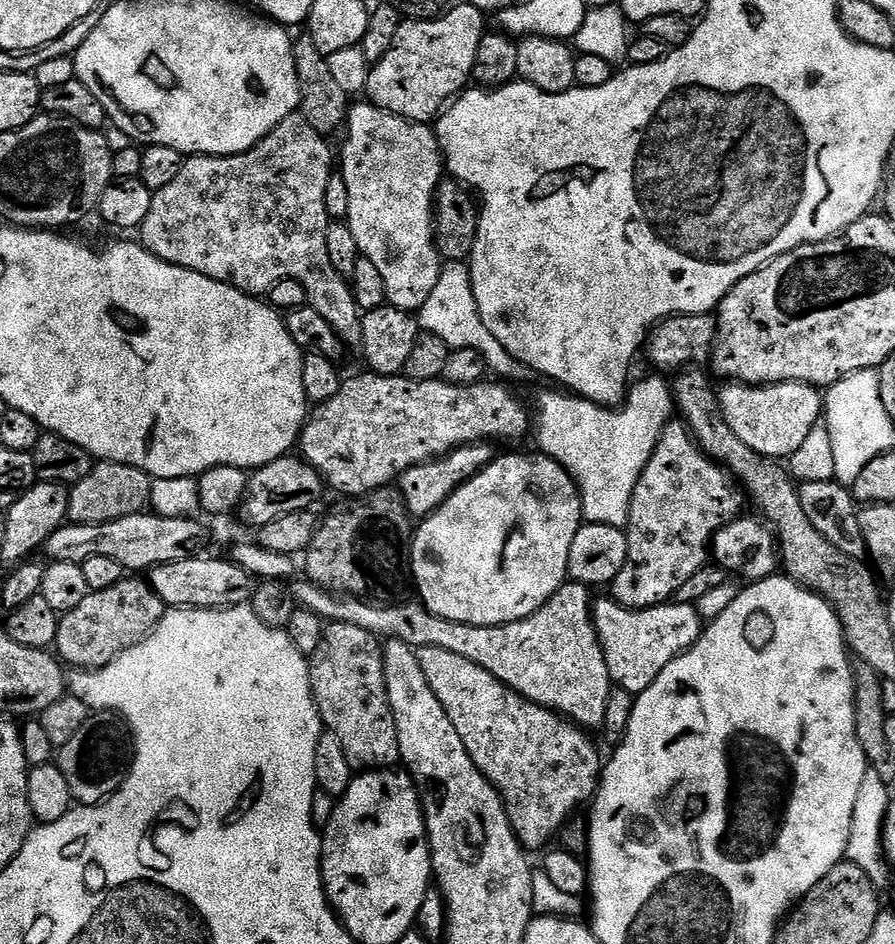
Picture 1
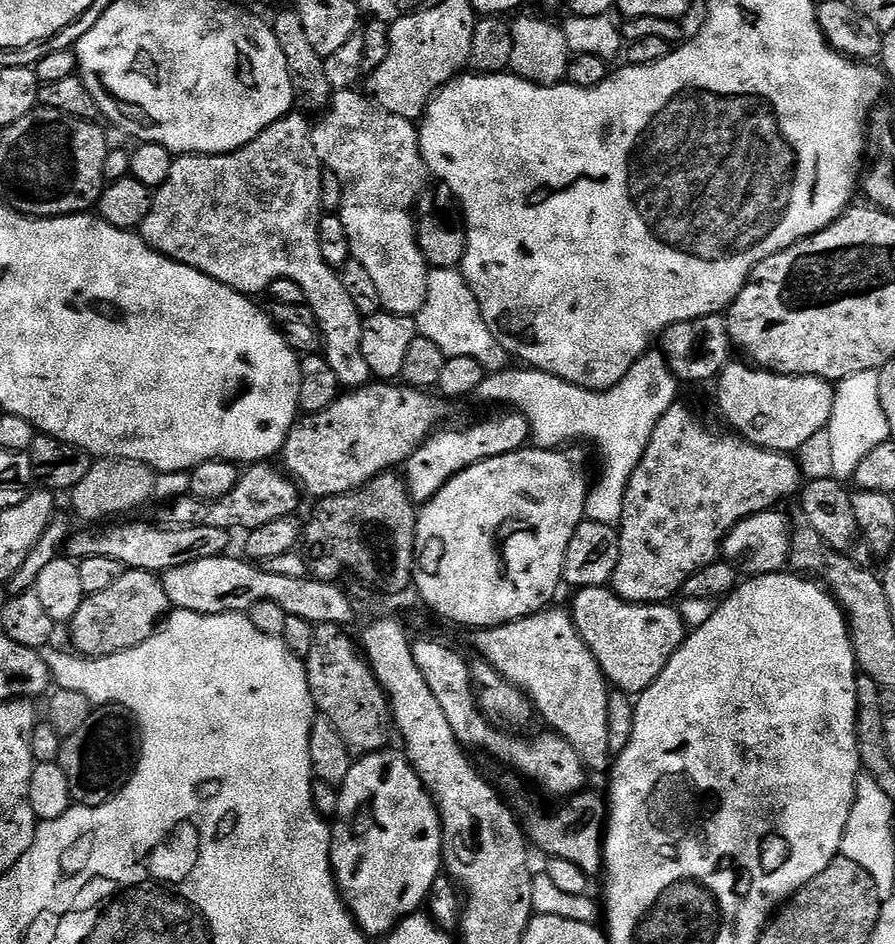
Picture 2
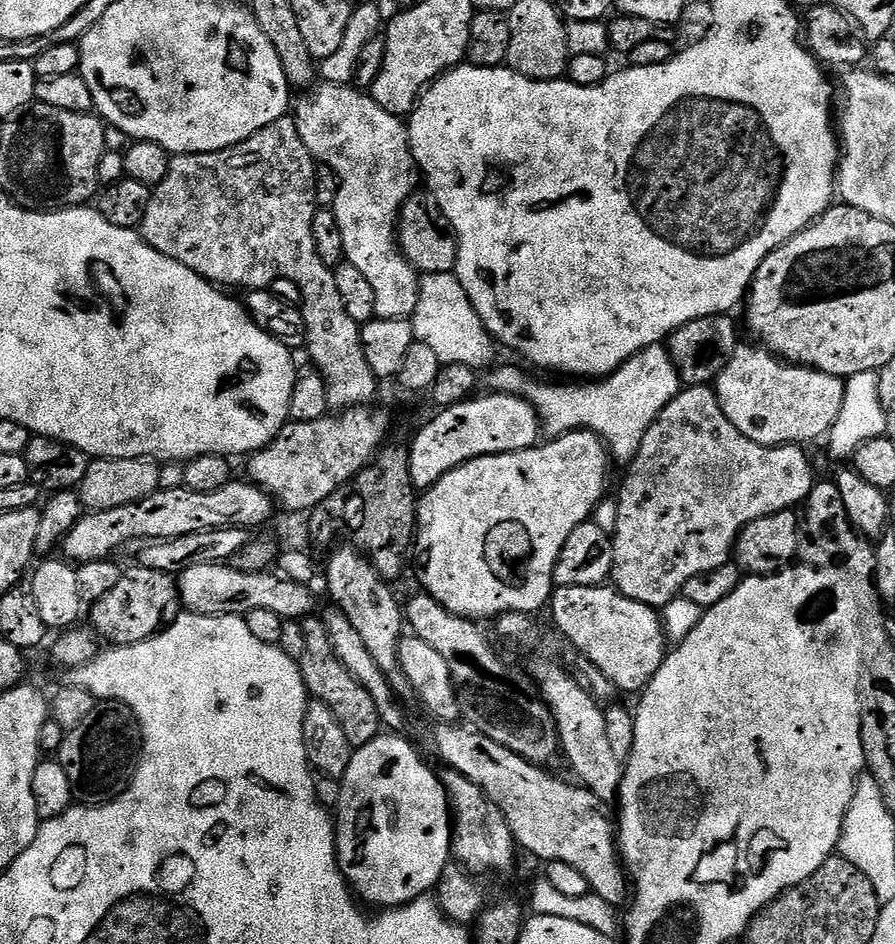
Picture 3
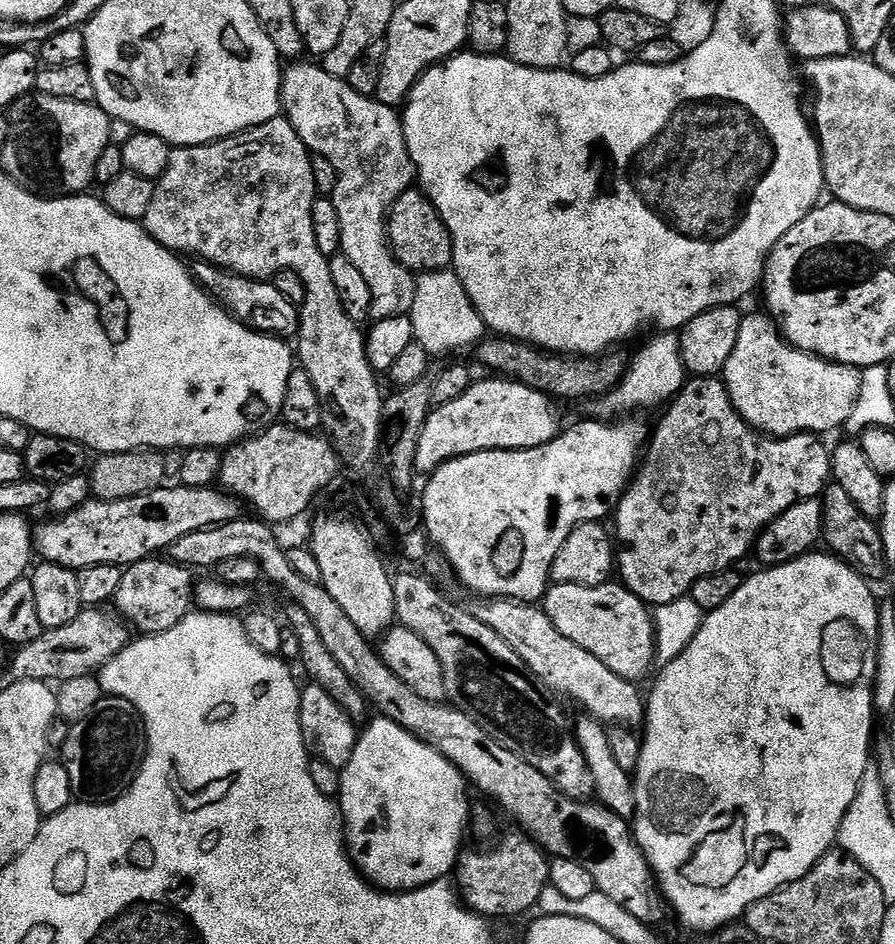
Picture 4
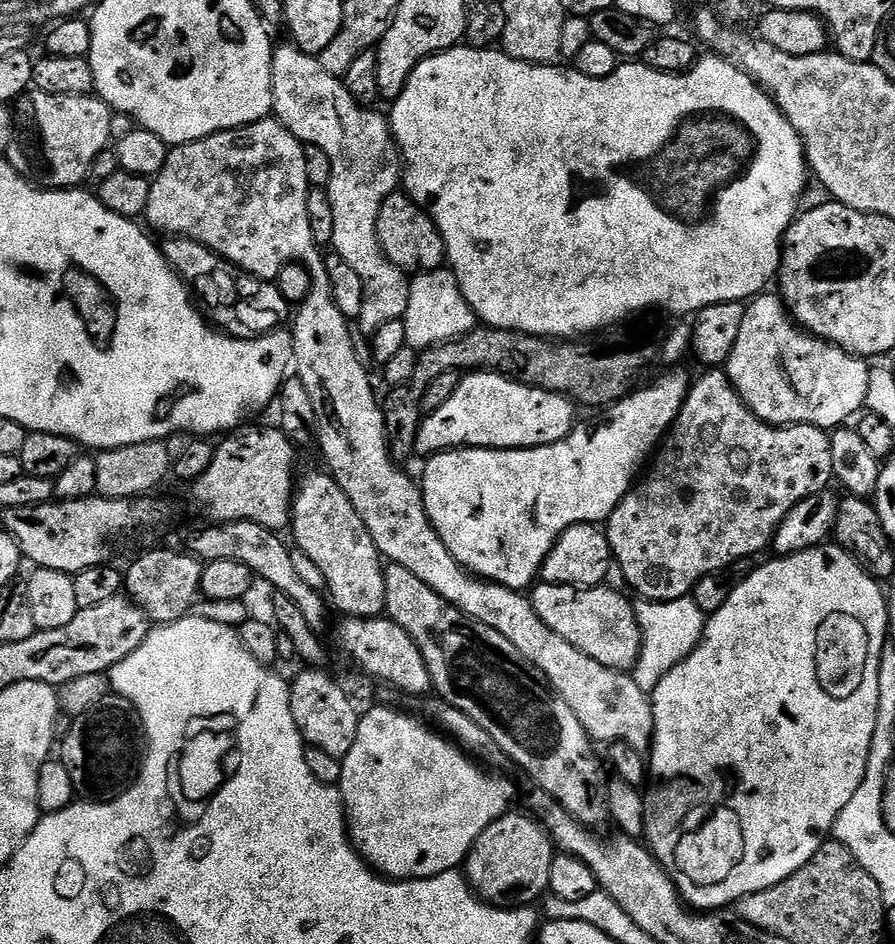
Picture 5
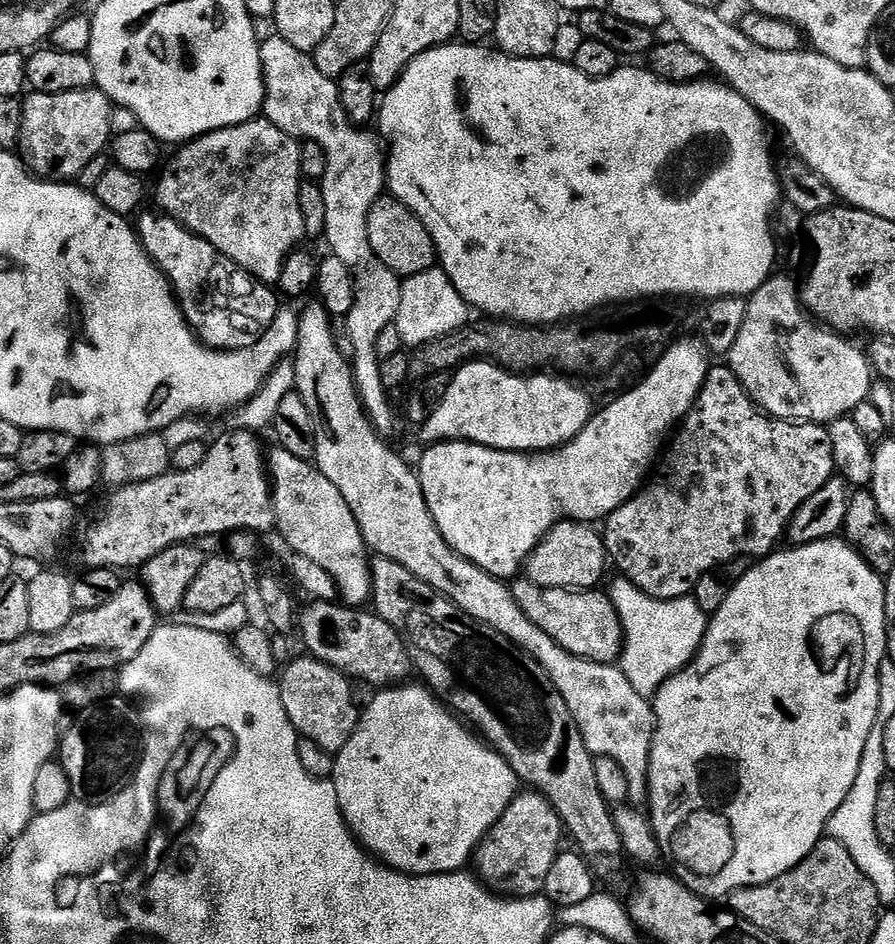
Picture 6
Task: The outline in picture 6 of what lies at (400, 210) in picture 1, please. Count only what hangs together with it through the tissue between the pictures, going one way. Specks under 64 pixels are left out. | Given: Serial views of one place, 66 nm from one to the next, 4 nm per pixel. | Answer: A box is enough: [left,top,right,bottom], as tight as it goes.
[260,34,402,438]

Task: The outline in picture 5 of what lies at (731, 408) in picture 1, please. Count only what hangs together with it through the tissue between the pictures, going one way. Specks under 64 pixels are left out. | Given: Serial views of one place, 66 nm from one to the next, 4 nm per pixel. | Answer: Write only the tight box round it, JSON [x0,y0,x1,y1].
[726,294,869,430]

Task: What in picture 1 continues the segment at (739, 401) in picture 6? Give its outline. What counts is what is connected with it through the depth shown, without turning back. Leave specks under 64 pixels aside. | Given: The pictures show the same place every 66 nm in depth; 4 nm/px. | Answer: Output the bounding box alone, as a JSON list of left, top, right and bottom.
[611,422,746,610]

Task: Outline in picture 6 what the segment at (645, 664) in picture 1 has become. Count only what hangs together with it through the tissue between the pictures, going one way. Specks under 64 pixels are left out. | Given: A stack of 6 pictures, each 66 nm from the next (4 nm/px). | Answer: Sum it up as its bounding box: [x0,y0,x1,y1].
[510,578,624,664]

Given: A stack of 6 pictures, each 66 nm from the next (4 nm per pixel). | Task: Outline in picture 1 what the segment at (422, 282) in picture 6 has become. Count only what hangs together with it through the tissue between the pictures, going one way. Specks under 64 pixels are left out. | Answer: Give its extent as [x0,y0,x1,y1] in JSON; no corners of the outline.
[418,261,541,384]

